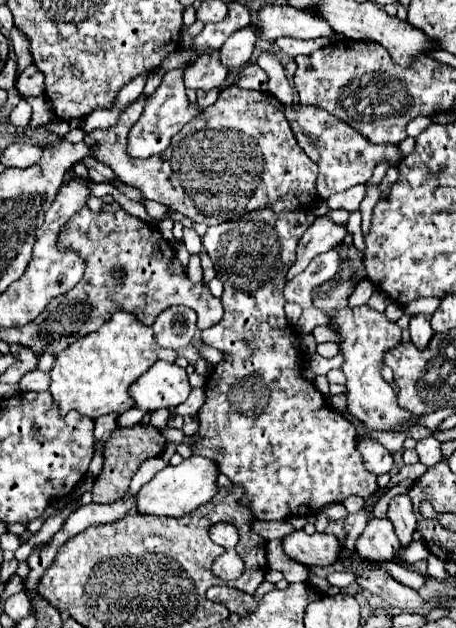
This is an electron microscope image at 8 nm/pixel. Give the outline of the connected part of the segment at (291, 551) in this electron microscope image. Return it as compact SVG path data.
M302 529L286 535L282 539L282 547L286 555L306 567L330 567L338 561L342 545L336 535L328 533L304 533Z

